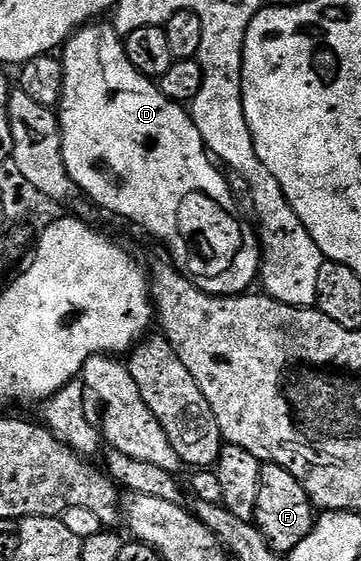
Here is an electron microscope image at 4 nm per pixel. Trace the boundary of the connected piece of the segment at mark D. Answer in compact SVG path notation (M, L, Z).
M97 21L80 27L62 47L62 63L64 68L64 83L58 110L60 119L60 135L62 136L62 156L66 160L66 170L76 184L76 189L81 195L89 194L98 205L120 218L129 218L136 226L141 226L148 234L153 234L162 245L168 249L171 265L184 274L202 292L219 294L221 296L239 296L253 289L260 273L260 240L253 223L240 214L238 204L231 195L230 185L227 184L225 171L210 157L204 146L198 128L192 122L192 115L179 102L171 102L162 96L159 85L153 79L142 76L134 64L130 64L130 56L126 56L124 38L119 34L115 25Z

